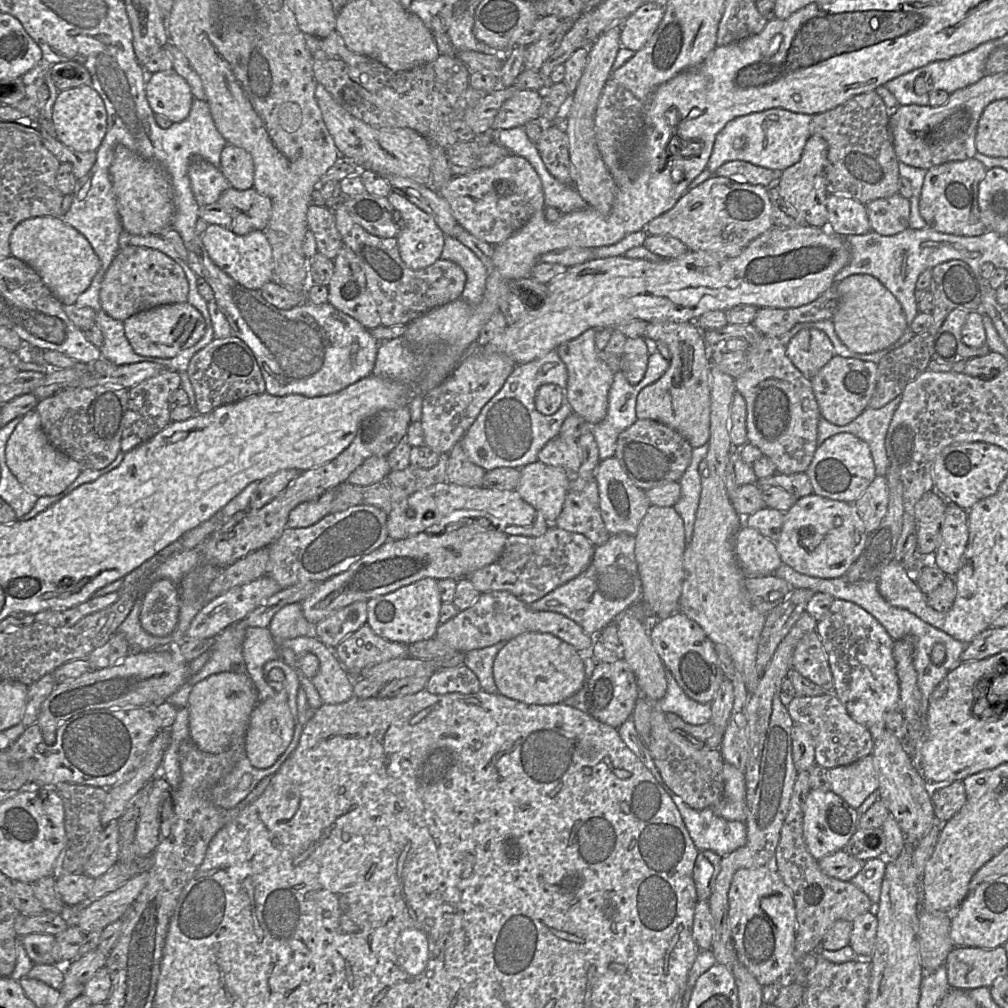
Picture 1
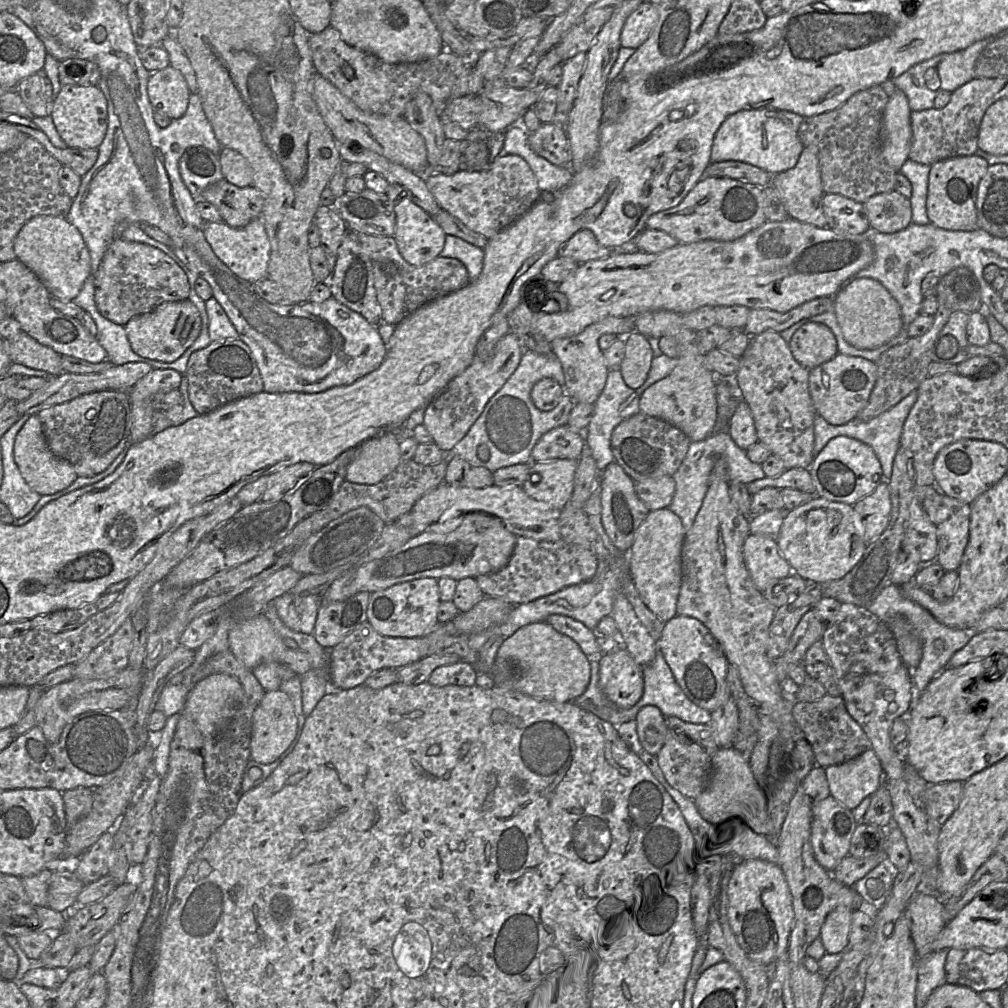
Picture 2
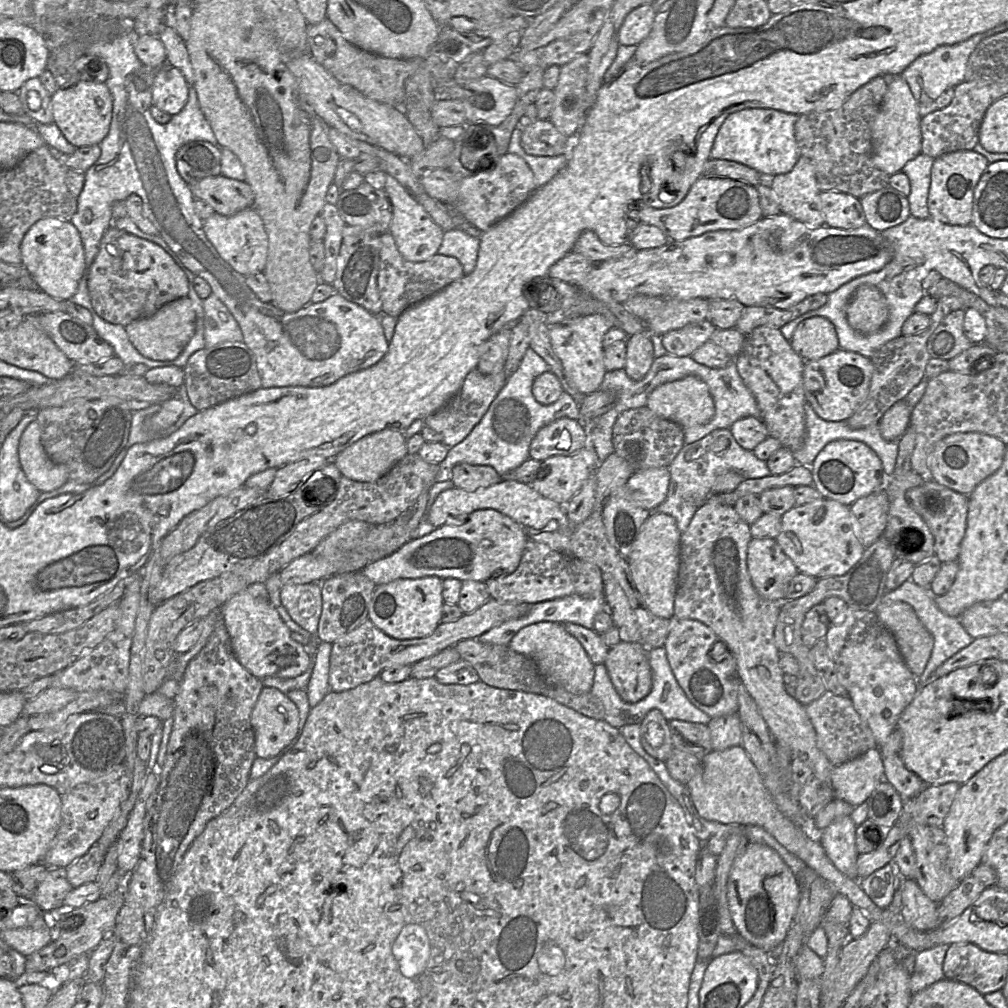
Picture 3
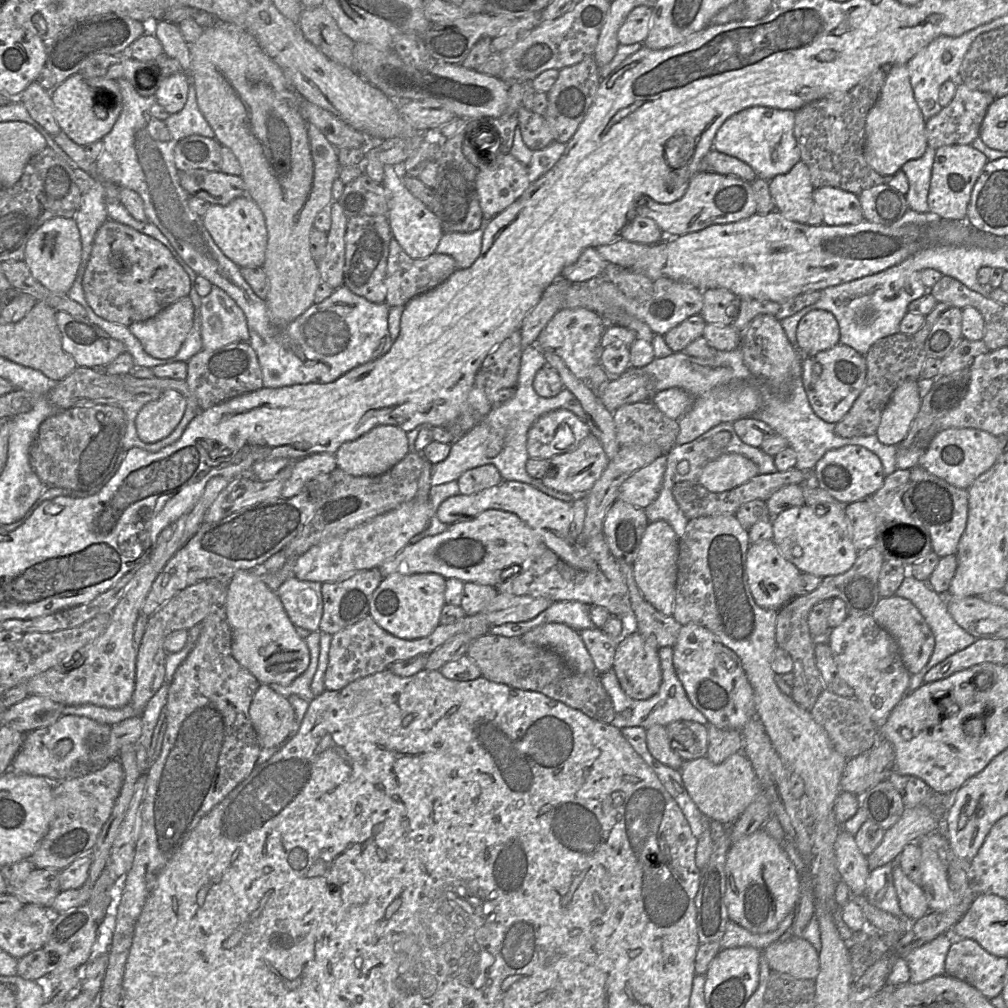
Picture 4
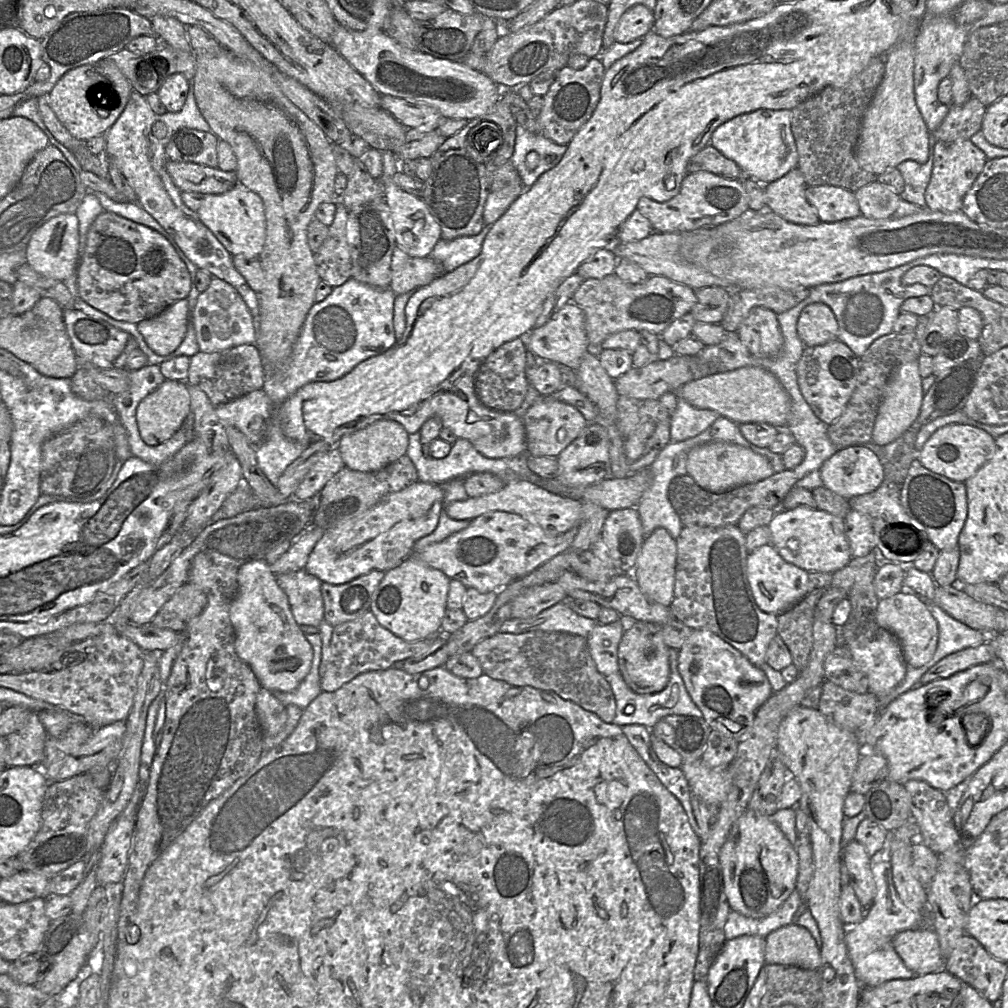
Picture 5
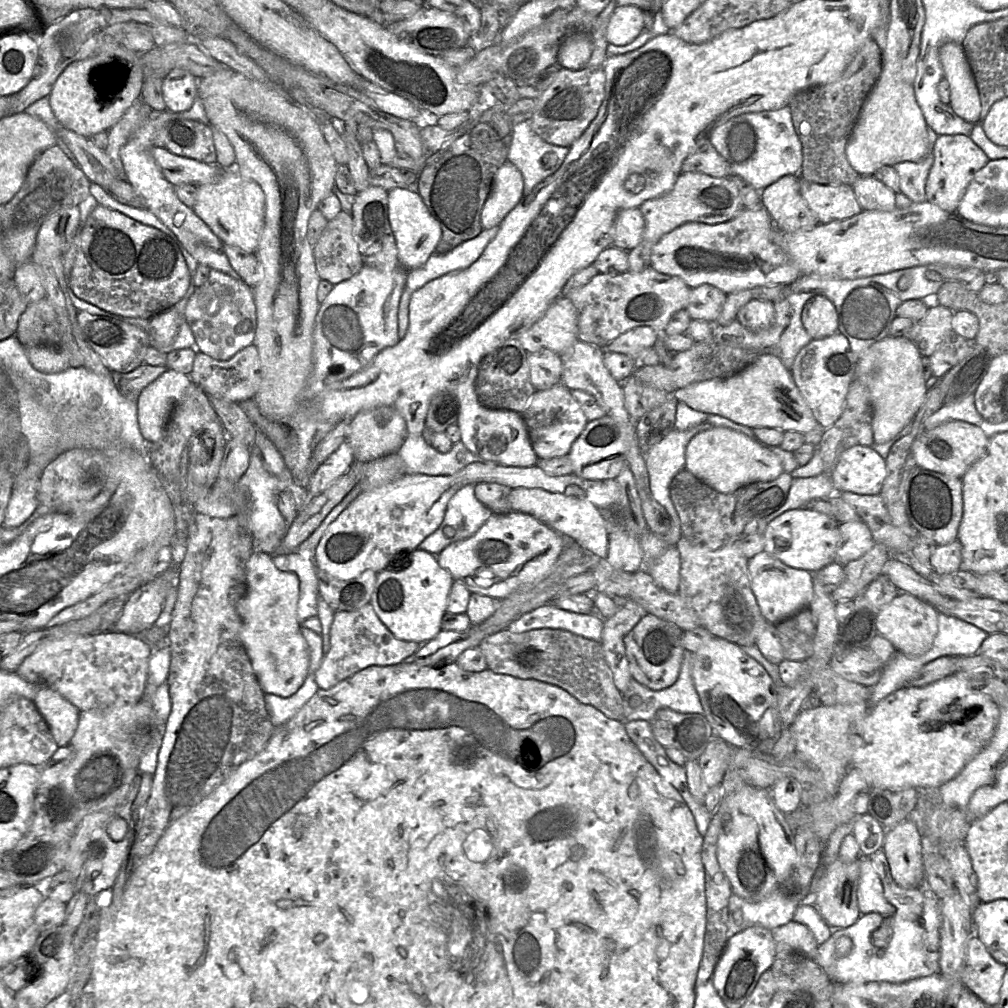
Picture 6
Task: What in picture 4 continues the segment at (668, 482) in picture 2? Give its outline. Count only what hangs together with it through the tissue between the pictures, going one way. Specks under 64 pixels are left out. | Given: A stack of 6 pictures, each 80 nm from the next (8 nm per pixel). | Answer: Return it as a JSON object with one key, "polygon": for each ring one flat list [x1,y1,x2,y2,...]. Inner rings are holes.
{"polygon":[[666,455,638,470,623,482,618,499,644,509,658,497,666,470]]}

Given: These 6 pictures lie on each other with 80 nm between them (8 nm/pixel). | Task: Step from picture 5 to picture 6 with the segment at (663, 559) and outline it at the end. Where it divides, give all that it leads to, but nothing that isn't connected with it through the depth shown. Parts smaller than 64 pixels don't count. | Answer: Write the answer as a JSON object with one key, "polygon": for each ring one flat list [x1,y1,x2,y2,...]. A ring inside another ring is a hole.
{"polygon":[[668,546,646,569,654,582,668,593,677,593,680,582,680,553,676,546]]}

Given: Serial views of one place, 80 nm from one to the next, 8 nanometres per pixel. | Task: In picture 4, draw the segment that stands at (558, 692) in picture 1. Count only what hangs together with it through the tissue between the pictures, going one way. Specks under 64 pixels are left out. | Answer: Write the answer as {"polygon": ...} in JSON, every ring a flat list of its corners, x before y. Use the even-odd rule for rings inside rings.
{"polygon":[[562,623,538,626,521,637,527,644,550,648,557,652,566,664,580,674,596,674,594,662,578,631]]}

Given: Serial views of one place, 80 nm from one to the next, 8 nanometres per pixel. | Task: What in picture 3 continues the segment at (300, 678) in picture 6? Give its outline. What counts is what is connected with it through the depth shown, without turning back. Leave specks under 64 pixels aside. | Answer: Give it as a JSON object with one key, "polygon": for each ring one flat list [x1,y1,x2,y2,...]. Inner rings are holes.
{"polygon":[[246,589,231,596,221,607,233,653,240,664,258,679,268,676,293,678,310,665,306,647,293,640,277,610,268,599,254,597]]}

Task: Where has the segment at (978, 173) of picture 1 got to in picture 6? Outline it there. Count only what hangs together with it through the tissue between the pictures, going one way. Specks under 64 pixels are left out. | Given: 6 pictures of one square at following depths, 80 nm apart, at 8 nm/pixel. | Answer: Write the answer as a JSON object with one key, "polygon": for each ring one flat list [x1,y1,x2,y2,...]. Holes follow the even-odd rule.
{"polygon":[[938,135,933,146,933,165,925,186,926,201,948,212,957,212,958,204,974,178,989,158,967,135]]}

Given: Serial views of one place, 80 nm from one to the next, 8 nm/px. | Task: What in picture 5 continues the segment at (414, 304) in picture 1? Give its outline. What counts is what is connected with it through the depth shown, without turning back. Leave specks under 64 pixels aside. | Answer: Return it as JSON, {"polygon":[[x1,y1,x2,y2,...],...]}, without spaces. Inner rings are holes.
{"polygon":[[395,246,391,261,391,282,389,288,395,295,430,284,441,277,444,272,443,265,432,258,415,258,406,254,399,246]]}

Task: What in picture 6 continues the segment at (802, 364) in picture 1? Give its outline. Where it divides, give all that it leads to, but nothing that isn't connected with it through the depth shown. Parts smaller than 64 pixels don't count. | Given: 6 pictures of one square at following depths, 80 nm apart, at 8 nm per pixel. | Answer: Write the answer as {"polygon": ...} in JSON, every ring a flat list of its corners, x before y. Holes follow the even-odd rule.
{"polygon":[[825,296,812,297,803,307,801,321,812,339,821,339,838,332,835,305]]}

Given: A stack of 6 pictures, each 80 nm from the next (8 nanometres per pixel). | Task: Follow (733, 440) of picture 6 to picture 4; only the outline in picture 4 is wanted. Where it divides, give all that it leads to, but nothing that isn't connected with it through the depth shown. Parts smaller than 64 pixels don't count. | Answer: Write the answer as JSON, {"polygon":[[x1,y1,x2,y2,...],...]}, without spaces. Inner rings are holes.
{"polygon":[[735,453,724,454,709,462,701,471,698,483,710,492,734,489,759,475,757,465]]}

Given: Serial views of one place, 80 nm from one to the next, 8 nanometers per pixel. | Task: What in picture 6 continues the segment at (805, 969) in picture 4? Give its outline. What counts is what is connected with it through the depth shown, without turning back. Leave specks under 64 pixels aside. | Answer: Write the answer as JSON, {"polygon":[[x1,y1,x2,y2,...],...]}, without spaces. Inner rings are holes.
{"polygon":[[792,920,771,931,776,945,776,954,780,951,794,951,815,960,818,944,805,925]]}

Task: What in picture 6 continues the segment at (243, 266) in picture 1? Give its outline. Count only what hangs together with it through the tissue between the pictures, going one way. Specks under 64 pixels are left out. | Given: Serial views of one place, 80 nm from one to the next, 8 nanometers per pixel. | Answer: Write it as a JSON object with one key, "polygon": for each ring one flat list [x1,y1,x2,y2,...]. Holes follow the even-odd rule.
{"polygon":[[235,166,223,169,221,176,212,183,198,185,192,207,213,233,223,242,255,253,264,226,265,195,259,184,243,178]]}

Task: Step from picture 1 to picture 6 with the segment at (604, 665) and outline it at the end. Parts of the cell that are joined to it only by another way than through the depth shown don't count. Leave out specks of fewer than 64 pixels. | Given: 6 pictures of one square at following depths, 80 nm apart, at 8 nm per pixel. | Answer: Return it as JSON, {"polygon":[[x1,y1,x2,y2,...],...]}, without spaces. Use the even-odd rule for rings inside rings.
{"polygon":[[646,614,624,639,632,678,651,690,662,690,674,684,684,657,683,632,670,621]]}

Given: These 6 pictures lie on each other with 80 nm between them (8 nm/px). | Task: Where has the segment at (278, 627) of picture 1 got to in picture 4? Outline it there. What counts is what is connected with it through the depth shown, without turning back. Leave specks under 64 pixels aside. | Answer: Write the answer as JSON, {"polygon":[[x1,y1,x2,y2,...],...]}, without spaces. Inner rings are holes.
{"polygon":[[292,576,276,591,295,627,311,632,319,631,323,615,321,584]]}

